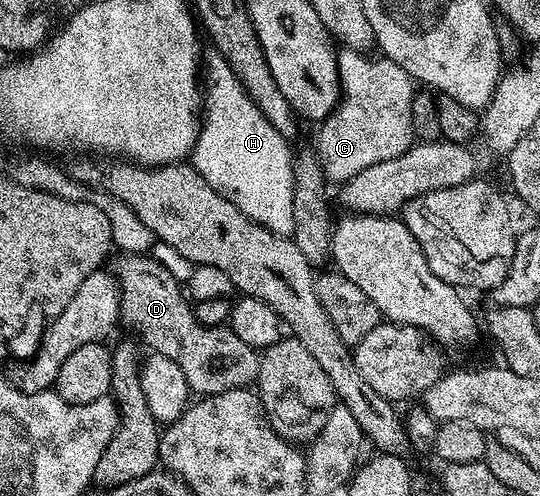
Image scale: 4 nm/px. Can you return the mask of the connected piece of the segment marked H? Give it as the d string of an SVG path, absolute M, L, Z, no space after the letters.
M218 65L207 75L205 83L205 118L202 120L199 137L195 141L193 165L209 181L214 191L235 203L241 213L248 215L255 223L268 227L273 233L290 236L295 230L293 217L293 151L287 148L288 140L263 114L259 106L247 96L247 90L239 84L239 78L230 67Z

